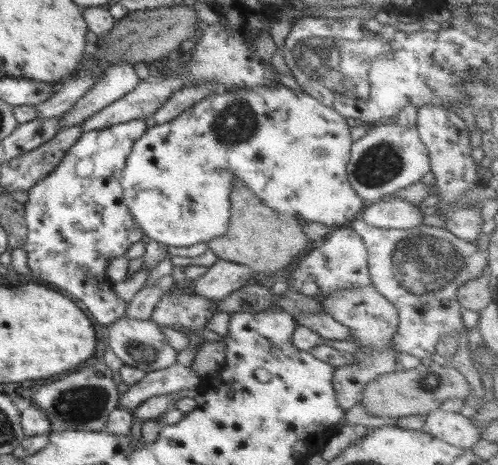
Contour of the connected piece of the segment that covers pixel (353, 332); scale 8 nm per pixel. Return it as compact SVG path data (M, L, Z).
M373 285L334 291L325 297L320 297L318 301L326 313L350 329L348 339L361 344L361 349L353 354L355 361L334 368L332 382L334 392L340 408L347 411L355 404L359 404L363 388L368 382L380 374L395 370L394 359L397 352L391 342L399 325L399 314L397 308Z

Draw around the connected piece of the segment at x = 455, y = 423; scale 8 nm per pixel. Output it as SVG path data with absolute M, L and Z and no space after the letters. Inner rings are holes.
M440 408L425 416L424 430L460 448L470 449L481 439L479 428L470 418Z

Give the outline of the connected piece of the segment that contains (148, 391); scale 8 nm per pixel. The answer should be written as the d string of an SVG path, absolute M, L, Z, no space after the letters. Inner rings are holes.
M176 362L164 370L146 373L142 380L130 385L128 391L120 395L118 407L133 412L146 399L198 388L202 381L192 369Z

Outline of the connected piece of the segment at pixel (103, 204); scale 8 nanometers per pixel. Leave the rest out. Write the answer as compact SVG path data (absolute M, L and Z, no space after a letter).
M130 120L100 131L82 132L76 144L66 151L58 167L50 172L46 179L39 180L25 192L28 197L23 204L27 236L23 249L27 254L30 276L50 284L51 288L64 290L70 296L82 300L86 310L92 313L92 318L104 326L109 326L125 316L127 307L127 302L116 297L114 293L114 282L106 274L108 262L124 256L134 243L144 238L144 232L125 203L121 179L134 142L142 137L146 130L145 120Z

